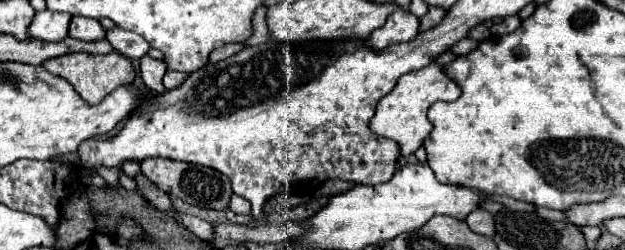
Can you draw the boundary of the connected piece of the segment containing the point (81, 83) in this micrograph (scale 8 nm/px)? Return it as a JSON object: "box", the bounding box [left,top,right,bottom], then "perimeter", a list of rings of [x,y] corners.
{"box":[44,52,136,104],"perimeter":[[[76,52],[76,54],[66,54],[54,60],[48,60],[44,64],[44,68],[56,76],[62,76],[64,80],[68,80],[74,90],[88,102],[88,104],[98,104],[102,98],[106,98],[112,90],[116,90],[118,86],[124,84],[132,84],[136,78],[136,70],[132,66],[132,60],[118,54],[118,52],[110,52],[106,56],[92,56],[92,54],[84,54],[84,52]]]}

